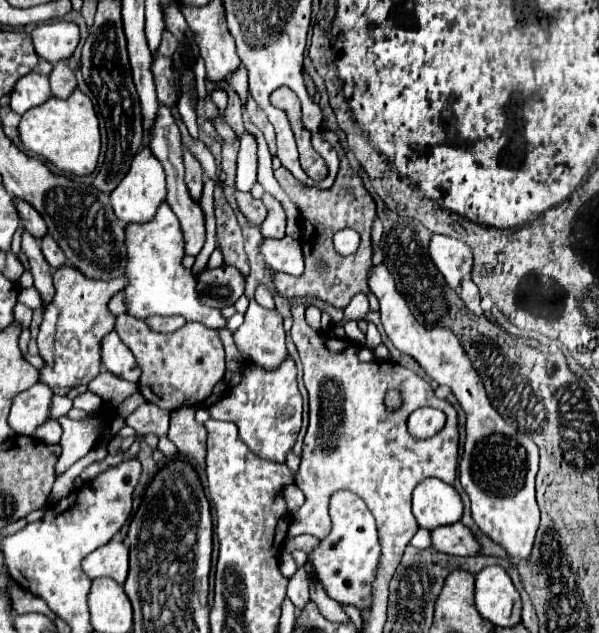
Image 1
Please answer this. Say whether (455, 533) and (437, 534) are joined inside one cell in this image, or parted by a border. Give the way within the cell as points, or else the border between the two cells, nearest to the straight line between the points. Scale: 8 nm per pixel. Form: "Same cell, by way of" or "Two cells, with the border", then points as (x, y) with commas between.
Same cell, by way of (446, 532)

